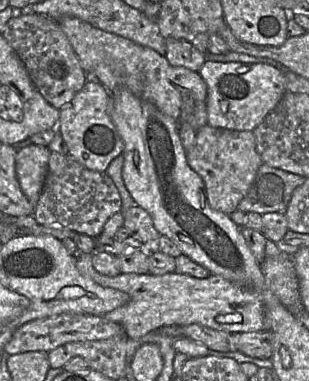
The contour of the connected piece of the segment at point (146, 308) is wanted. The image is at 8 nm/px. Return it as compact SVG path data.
M78 252L78 271L100 286L113 288L129 295L129 301L103 316L123 326L126 336L140 340L145 335L165 326L199 324L229 333L262 331L265 329L264 304L260 295L219 275L205 279L185 274L164 275L121 273L114 277L102 275L92 264L92 254Z

